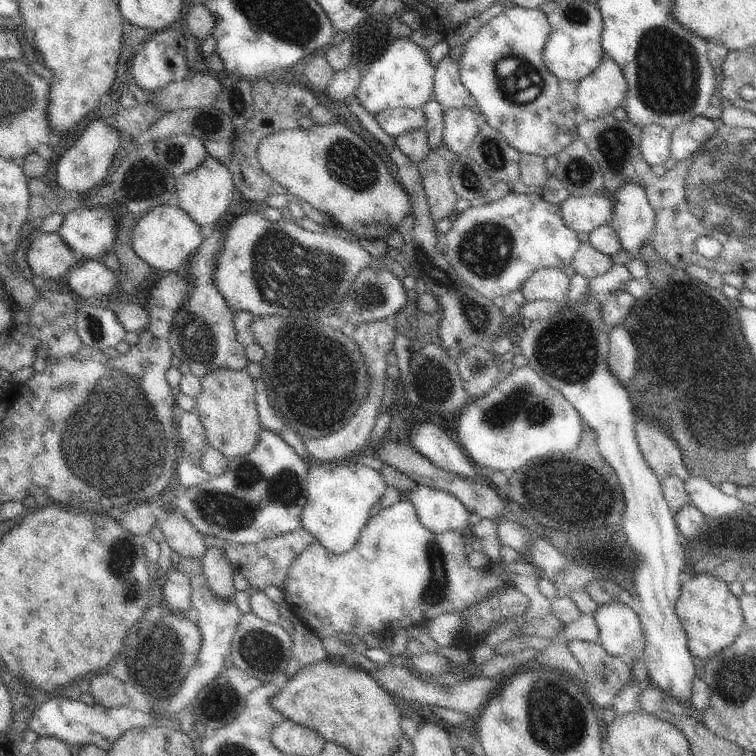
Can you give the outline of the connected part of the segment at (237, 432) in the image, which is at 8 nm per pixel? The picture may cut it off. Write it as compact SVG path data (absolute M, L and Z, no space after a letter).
M214 370L210 376L201 378L202 392L196 396L196 412L205 431L206 447L222 452L229 461L236 456L250 454L258 444L262 424L259 418L256 390L249 370Z

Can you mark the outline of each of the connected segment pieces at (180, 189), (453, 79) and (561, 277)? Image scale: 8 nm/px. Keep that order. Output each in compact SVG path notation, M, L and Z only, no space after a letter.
M209 155L200 168L192 170L177 180L176 197L173 203L184 212L188 212L188 216L200 226L200 230L206 232L210 227L216 227L216 224L233 210L232 201L235 190L234 180L227 165Z
M446 56L434 74L433 99L440 104L443 111L456 108L476 108L476 100L466 90L460 80L460 60Z
M545 267L536 270L520 288L526 302L562 298L570 288L570 278L560 268Z

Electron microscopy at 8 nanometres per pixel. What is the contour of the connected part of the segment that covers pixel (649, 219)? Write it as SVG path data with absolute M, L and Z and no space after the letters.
M628 180L613 196L614 216L610 224L618 232L622 248L634 258L639 257L640 248L654 234L656 214L648 202L647 185Z

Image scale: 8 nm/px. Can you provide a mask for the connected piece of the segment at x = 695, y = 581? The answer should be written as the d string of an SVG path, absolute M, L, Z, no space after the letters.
M696 574L682 586L677 616L687 635L690 654L703 662L712 660L714 654L730 646L745 624L739 598L732 594L724 580L718 580L712 574Z

